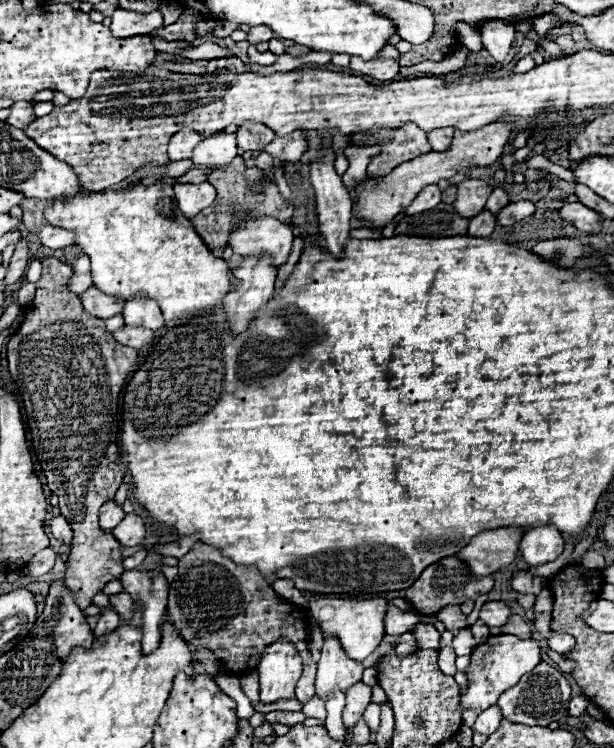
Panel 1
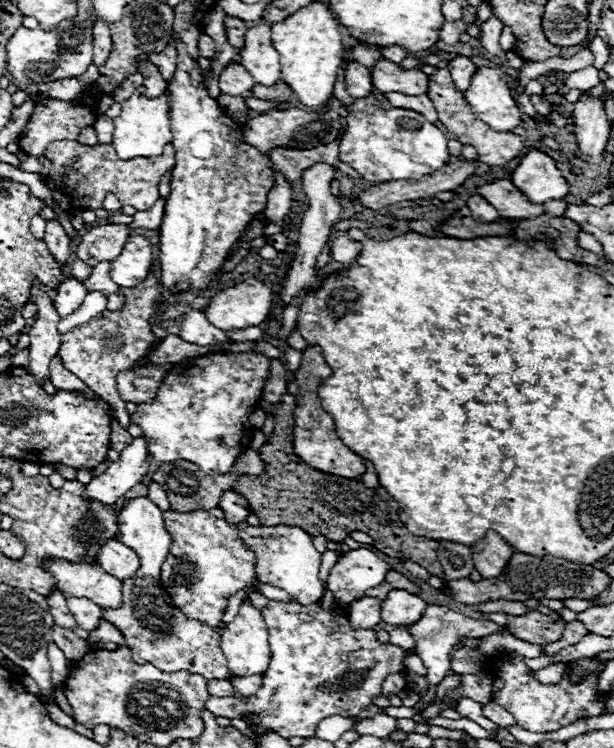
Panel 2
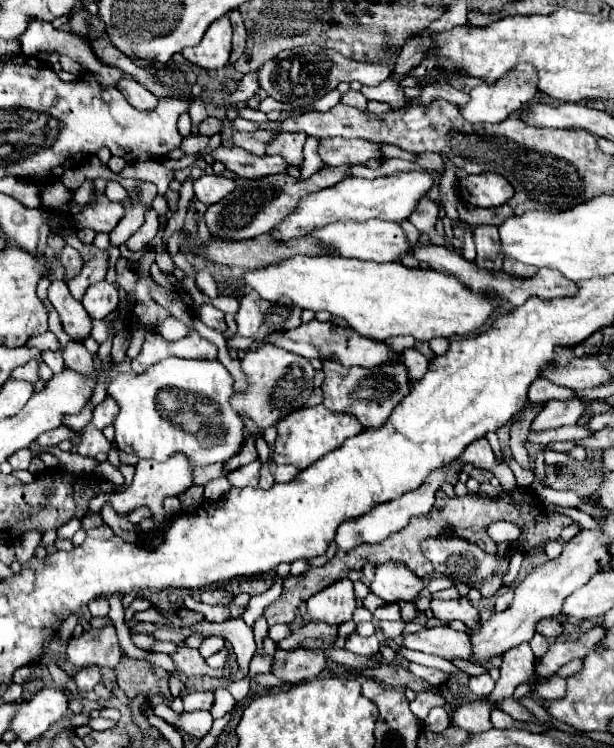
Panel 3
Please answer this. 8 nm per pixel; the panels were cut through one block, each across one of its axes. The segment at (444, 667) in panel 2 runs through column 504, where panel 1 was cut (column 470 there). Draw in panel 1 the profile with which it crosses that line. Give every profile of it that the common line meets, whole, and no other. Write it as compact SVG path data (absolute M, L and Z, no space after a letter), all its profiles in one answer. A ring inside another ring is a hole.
M476 620L476 622L470 626L470 630L472 630L472 634L474 634L474 638L476 638L478 644L482 644L484 640L488 640L488 636L490 636L490 628L488 628L482 620Z

